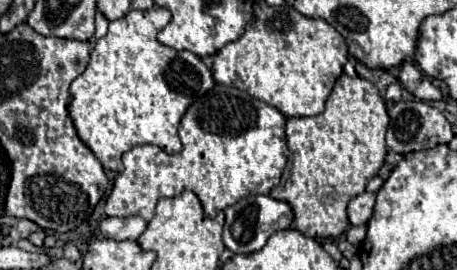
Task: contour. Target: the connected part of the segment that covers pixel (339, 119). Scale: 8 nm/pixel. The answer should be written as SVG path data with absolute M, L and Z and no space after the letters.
M342 74L326 102L326 110L310 118L288 118L286 141L292 152L290 176L270 196L290 204L296 230L316 240L334 240L348 228L346 204L364 192L386 158L384 134L388 112L378 88L360 78Z

